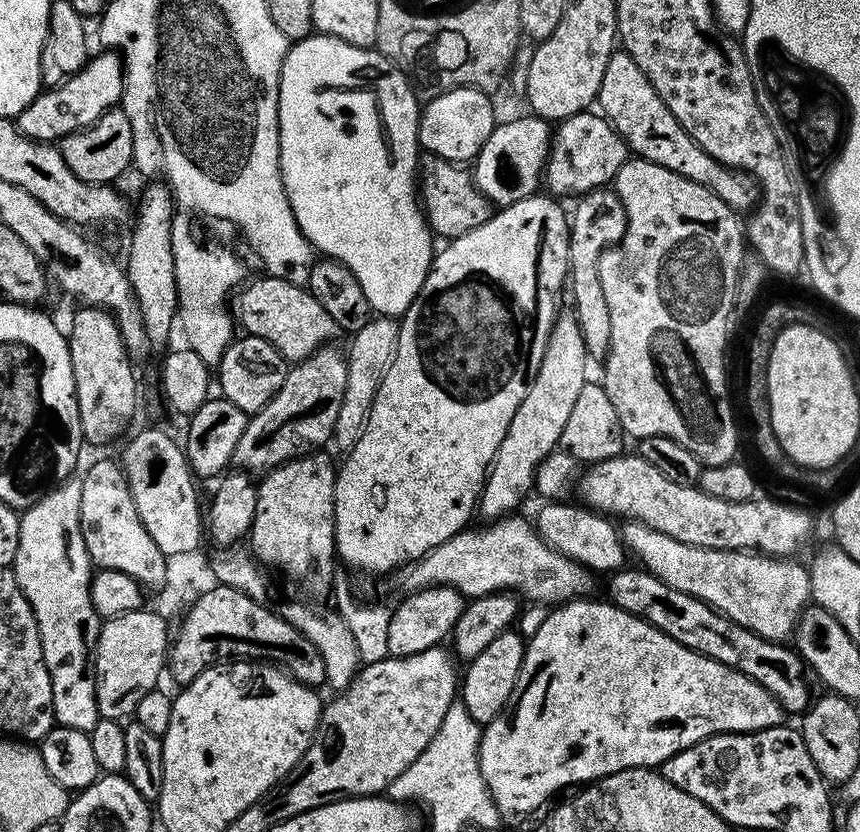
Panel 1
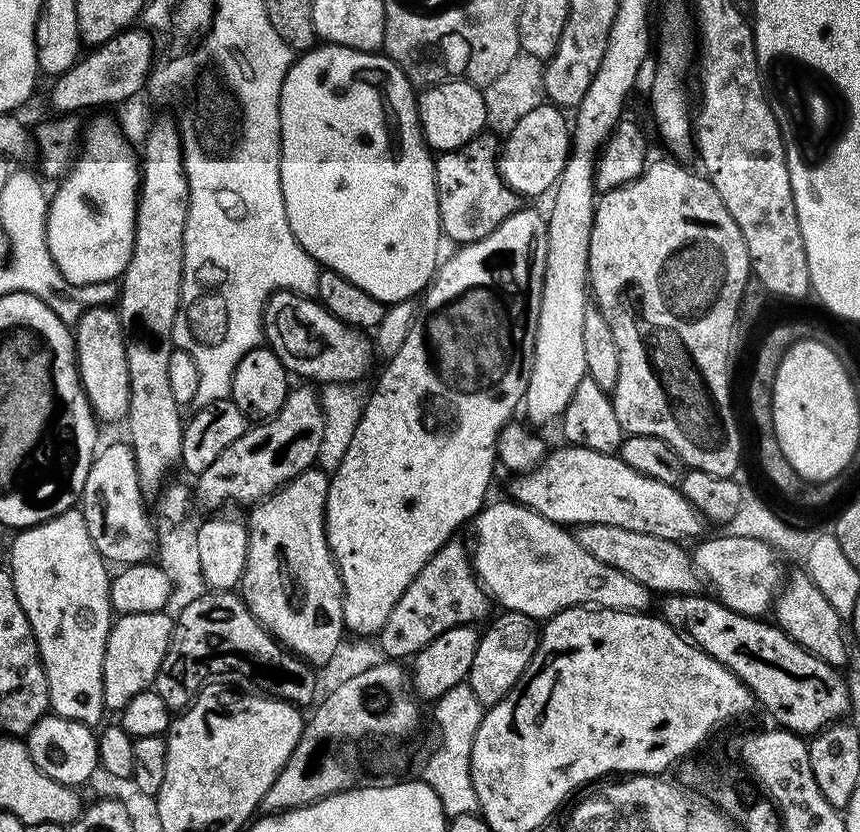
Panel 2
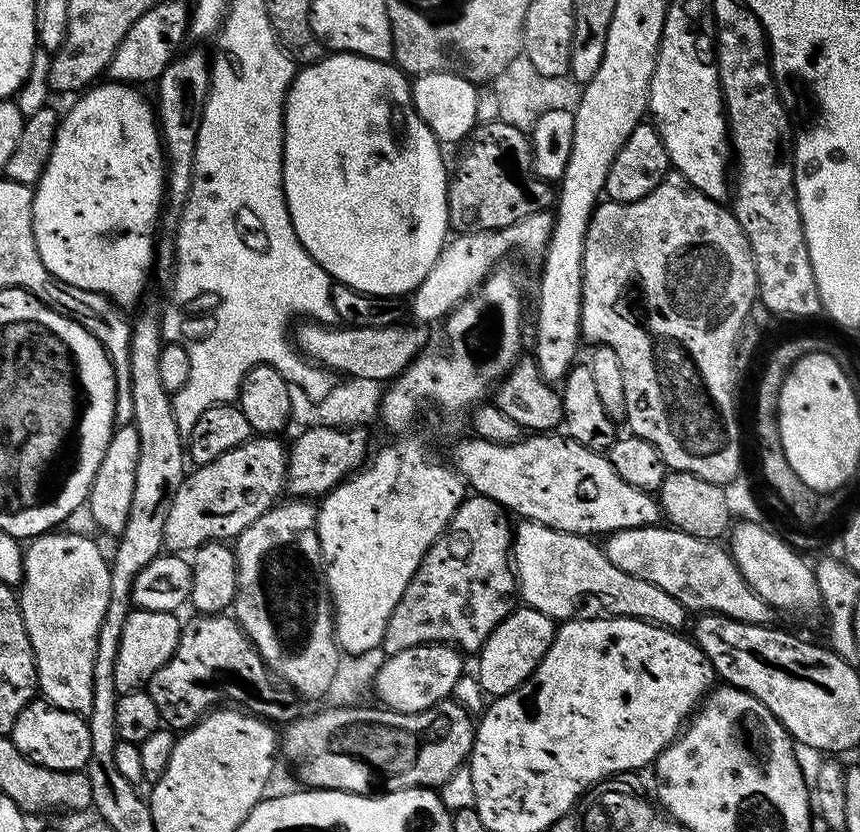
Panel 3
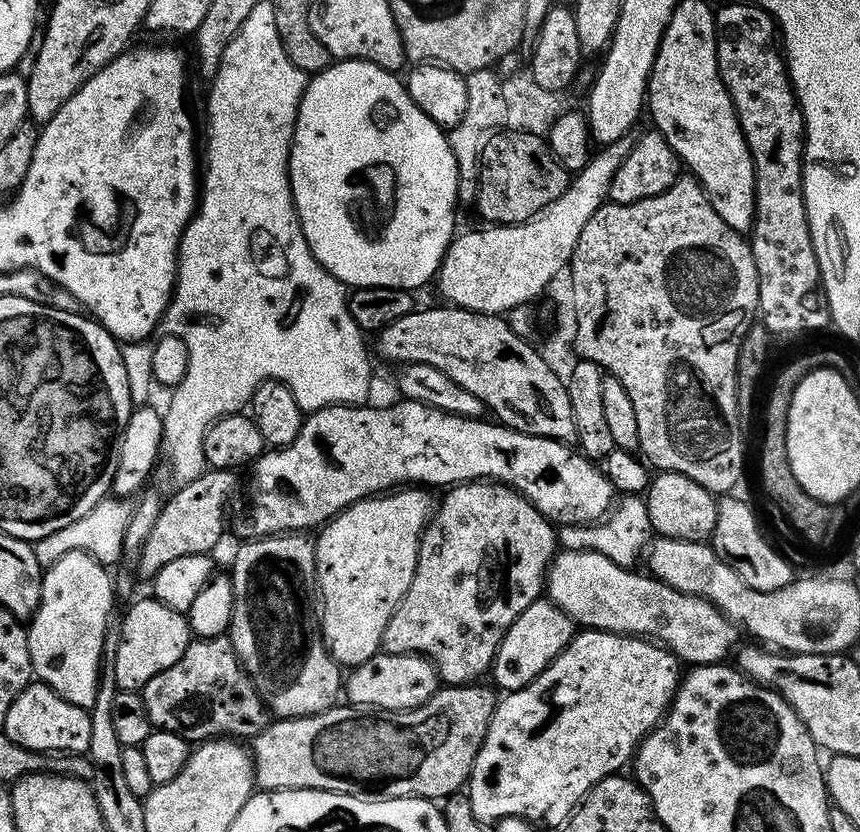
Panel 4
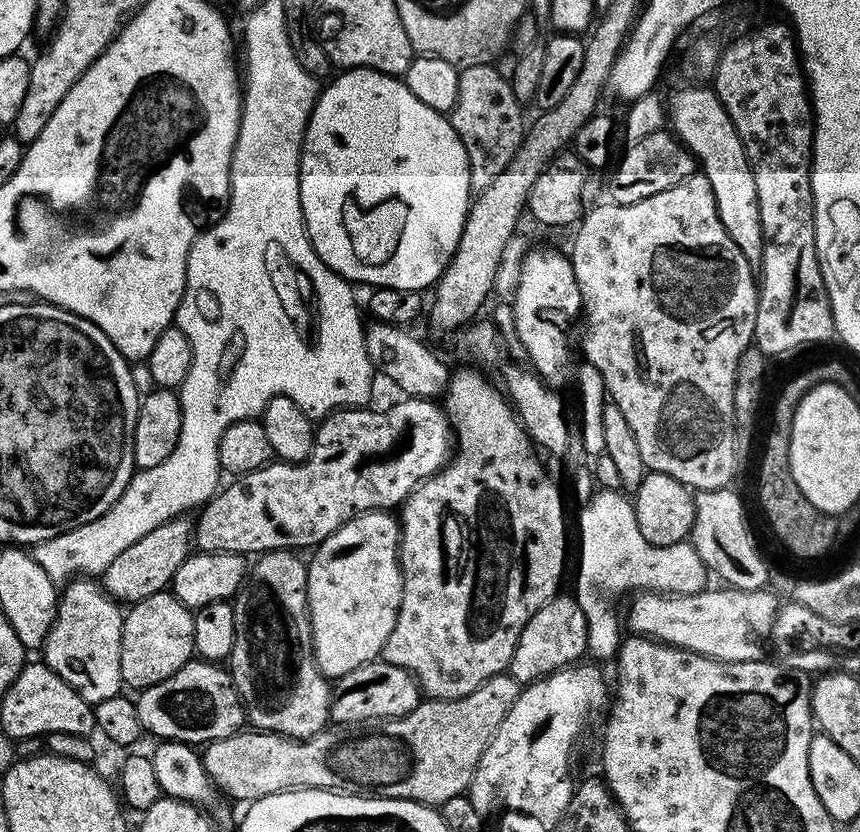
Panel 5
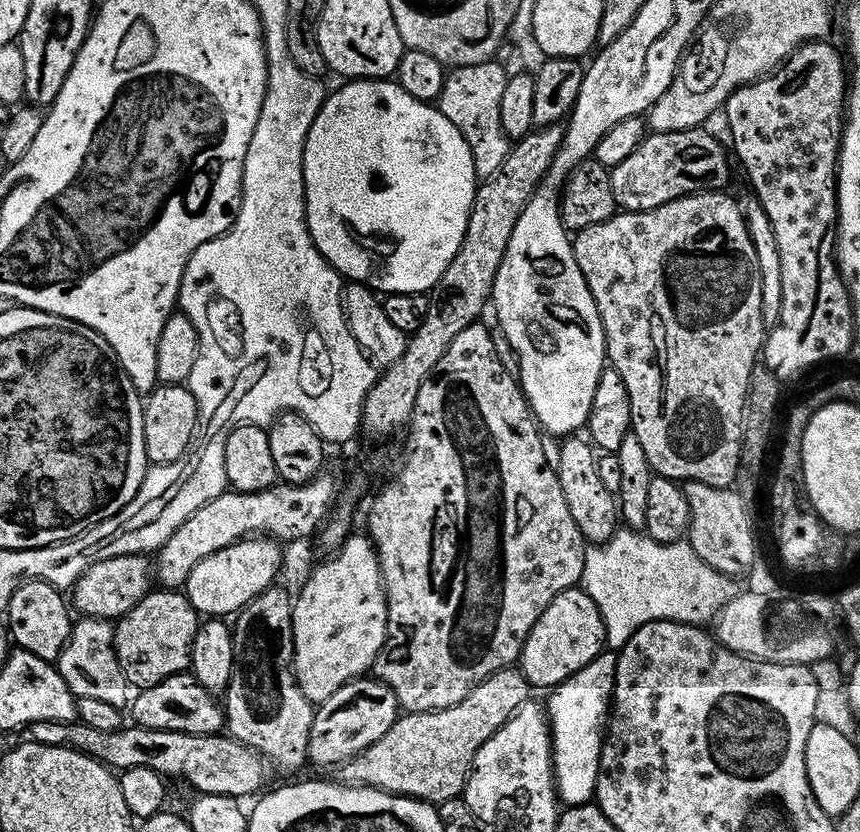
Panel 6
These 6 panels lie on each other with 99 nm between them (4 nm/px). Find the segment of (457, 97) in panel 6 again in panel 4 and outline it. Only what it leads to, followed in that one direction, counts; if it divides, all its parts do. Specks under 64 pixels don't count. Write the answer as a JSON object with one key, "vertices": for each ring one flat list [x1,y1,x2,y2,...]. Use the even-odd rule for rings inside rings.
{"vertices":[[489,68,472,71,465,75,467,82,466,112,458,126,447,133,448,144,456,160,456,169,459,171,459,186,457,188,457,201,461,204,473,205,476,200,477,177,481,152,493,133,503,129,507,120,508,111,504,99,502,86,503,79,496,76,495,71]]}

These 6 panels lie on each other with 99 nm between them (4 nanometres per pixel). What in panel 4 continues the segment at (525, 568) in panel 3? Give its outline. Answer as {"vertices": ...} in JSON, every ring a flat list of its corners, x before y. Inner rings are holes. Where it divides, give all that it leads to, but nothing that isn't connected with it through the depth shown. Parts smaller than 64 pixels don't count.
{"vertices":[[560,550,553,556,548,570,546,596,553,604,557,604,572,621,585,629,619,632,626,636,655,640,675,653,677,659,687,665,717,664,729,657,727,654,739,631,737,625,728,617,724,617,706,599,675,591,669,584,661,582,651,574,632,571,636,570,623,564,615,564,610,558,591,550]]}

